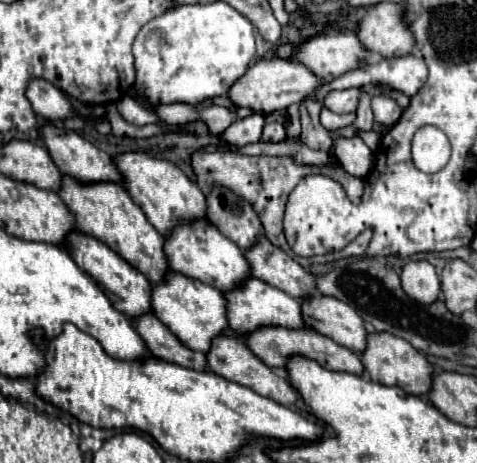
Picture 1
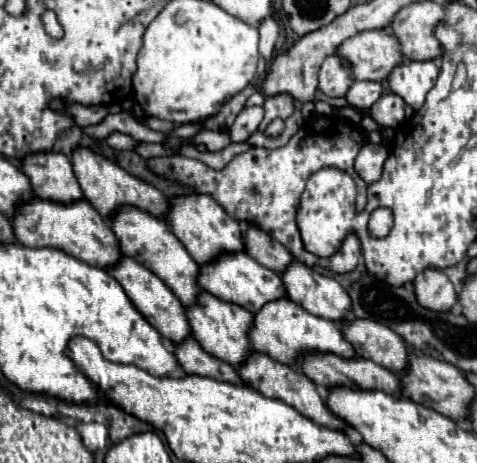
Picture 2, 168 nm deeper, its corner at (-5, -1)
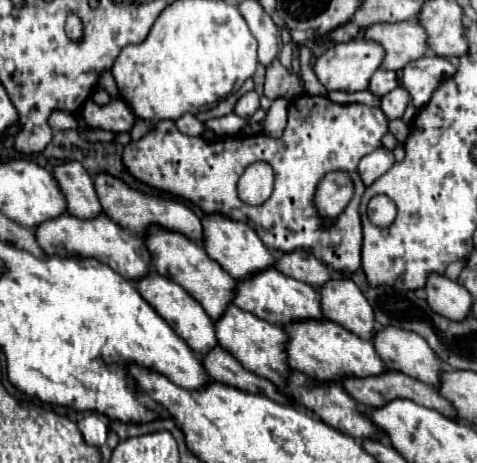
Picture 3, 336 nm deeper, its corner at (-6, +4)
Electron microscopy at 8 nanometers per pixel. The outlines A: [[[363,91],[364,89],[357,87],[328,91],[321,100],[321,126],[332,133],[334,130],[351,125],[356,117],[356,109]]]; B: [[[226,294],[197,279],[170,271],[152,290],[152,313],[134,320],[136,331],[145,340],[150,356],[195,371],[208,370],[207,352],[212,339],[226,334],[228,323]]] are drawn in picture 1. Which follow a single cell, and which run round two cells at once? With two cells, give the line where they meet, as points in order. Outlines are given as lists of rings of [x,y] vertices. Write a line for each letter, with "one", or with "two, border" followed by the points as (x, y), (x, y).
A: two, border (322, 106), (327, 106), (338, 113), (355, 112)
B: two, border (152, 314), (185, 345), (205, 354)

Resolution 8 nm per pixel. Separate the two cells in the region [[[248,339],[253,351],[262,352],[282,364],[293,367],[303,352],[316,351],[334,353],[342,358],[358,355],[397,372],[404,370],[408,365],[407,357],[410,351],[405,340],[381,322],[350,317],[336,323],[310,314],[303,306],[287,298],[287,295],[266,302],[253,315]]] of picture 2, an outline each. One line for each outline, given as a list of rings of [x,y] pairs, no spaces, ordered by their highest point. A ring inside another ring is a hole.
[[[287,295],[278,300],[266,302],[253,315],[248,339],[253,351],[262,352],[282,364],[293,367],[303,352],[334,353],[342,358],[351,358],[356,355],[354,347],[344,340],[336,321],[310,314],[303,306],[287,298]]]
[[[350,317],[338,321],[338,327],[356,355],[395,372],[408,365],[410,348],[405,340],[381,322]]]

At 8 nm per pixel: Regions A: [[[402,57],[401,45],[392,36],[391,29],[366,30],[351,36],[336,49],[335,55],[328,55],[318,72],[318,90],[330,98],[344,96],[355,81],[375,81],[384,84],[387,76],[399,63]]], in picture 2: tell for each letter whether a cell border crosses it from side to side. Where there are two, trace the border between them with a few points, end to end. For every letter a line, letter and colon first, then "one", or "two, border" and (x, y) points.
A: two, border (335, 54), (347, 63), (350, 75), (355, 80)

